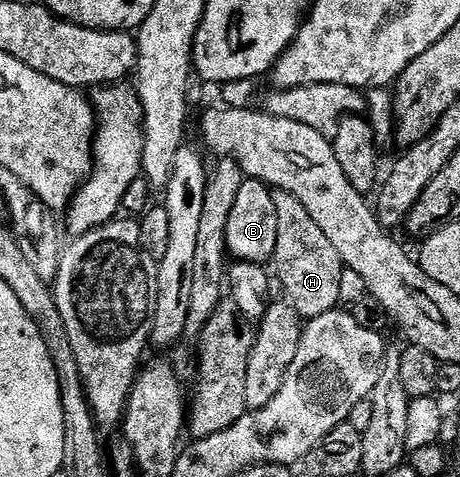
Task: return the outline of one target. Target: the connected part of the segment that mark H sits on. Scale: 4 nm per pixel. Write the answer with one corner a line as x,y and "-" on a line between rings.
284,190
272,191
274,208
277,209
277,248
273,259
273,268
275,266
277,274
281,280
286,297
291,305
298,312
302,319
310,320
317,316
324,315
325,312
336,309
341,299
341,278
344,272
344,264
329,238
322,232
320,225
313,220
305,206
292,193

